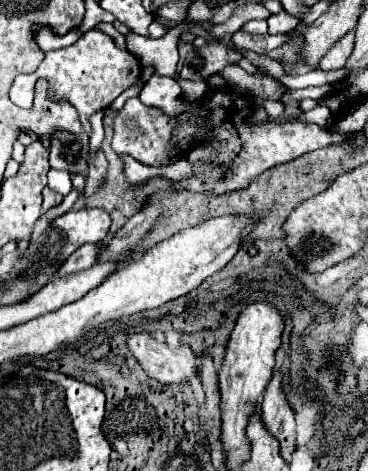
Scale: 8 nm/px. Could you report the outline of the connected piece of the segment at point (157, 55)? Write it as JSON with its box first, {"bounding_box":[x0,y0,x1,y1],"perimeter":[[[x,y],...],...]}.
{"bounding_box":[127,22,193,78],"perimeter":[[[181,22],[175,28],[171,28],[163,38],[145,38],[139,34],[131,34],[127,36],[127,48],[133,56],[137,56],[137,60],[143,66],[151,66],[157,74],[161,76],[171,76],[177,78],[175,66],[179,62],[179,52],[177,52],[177,42],[183,34],[184,29],[192,28],[193,22]]]}

